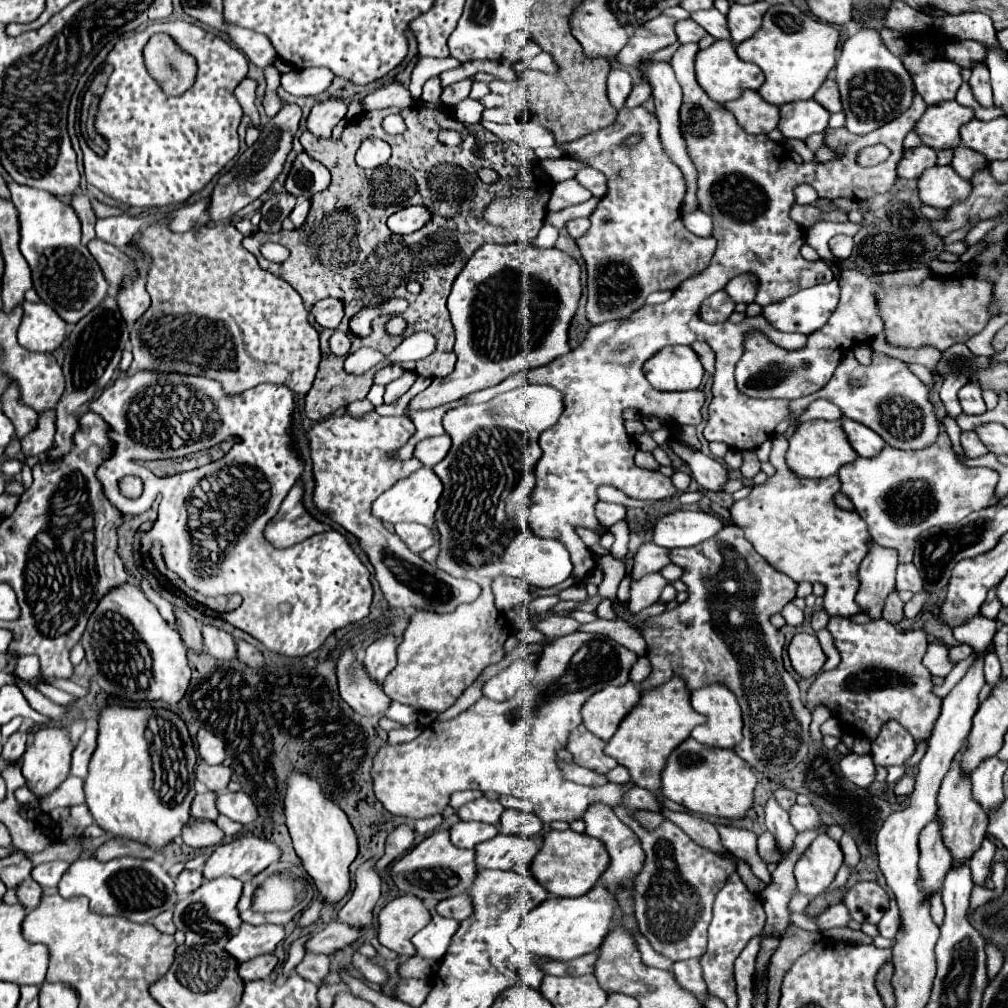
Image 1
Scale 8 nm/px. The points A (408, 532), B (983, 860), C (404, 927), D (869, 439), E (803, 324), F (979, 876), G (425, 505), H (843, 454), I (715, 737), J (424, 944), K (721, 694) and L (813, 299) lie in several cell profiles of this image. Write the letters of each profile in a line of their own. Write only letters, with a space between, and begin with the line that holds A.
A
B F
C
D
E L
G
H
I K
J

